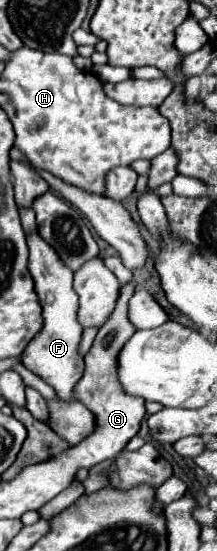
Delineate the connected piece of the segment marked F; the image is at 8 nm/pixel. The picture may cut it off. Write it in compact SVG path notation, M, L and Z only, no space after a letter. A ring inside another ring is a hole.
M31 235L27 239L29 245L29 271L35 281L35 293L39 297L41 309L43 309L43 325L41 331L33 337L33 341L25 347L21 363L39 375L47 385L51 385L61 401L75 401L73 389L77 381L85 373L85 359L79 353L81 333L83 327L77 321L77 293L73 289L73 271L65 265L61 265L61 259L49 245L41 241L39 235Z

